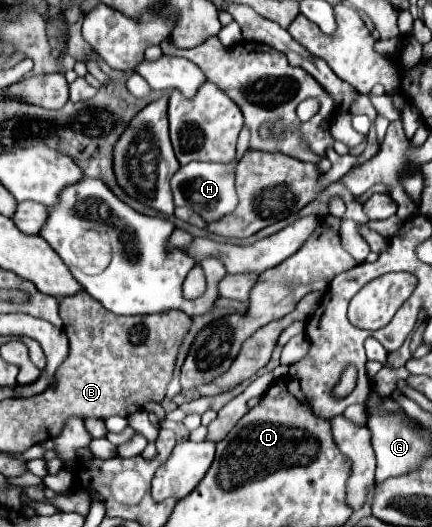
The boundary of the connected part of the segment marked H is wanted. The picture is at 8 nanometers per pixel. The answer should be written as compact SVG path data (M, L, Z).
M242 129L237 142L236 159L230 163L188 163L184 167L180 167L180 171L172 177L172 193L174 193L174 205L176 207L190 207L192 211L196 211L206 223L218 221L226 215L230 215L230 211L236 209L238 205L238 195L236 195L236 185L234 185L234 171L238 161L243 157L248 149L250 132L248 129Z

